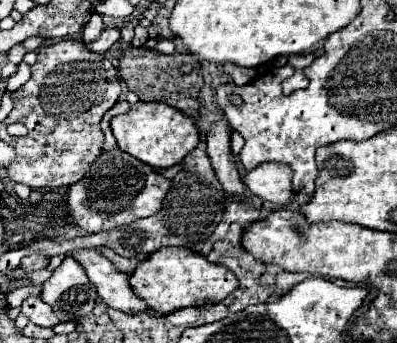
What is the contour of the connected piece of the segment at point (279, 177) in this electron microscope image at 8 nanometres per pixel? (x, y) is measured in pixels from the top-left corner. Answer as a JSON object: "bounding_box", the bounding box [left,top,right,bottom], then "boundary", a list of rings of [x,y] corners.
{"bounding_box":[243,163,293,207],"boundary":[[[263,163],[243,175],[243,183],[251,193],[265,201],[285,207],[293,199],[291,169],[281,163]]]}

